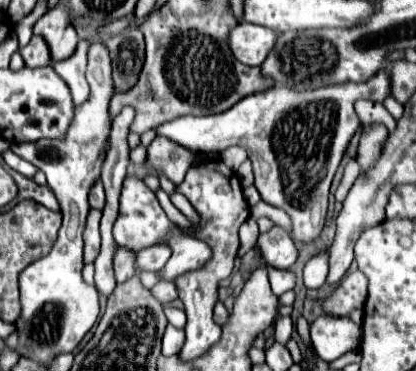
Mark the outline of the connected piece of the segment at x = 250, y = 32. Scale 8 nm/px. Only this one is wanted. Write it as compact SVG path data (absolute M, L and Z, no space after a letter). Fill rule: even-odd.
M239 23L229 33L229 45L233 55L243 65L261 65L269 55L269 49L275 47L281 31L269 31L269 27L253 25L253 23Z

